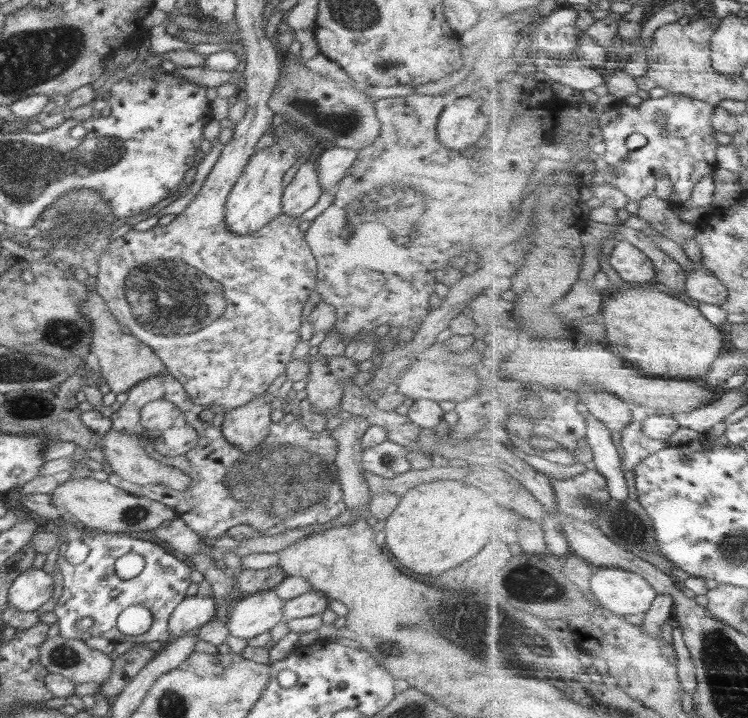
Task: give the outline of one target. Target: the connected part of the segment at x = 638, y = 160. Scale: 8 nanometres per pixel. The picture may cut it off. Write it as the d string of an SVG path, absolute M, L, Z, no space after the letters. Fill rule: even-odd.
M666 96L664 98L649 98L637 106L630 106L621 102L613 105L600 117L603 130L603 141L606 143L607 152L602 156L614 171L606 179L610 184L625 192L630 200L640 201L652 194L656 194L660 178L666 174L674 183L674 205L684 204L692 199L696 185L708 174L718 171L720 161L717 155L719 146L712 127L712 118L716 106L703 100L690 100L686 104L688 116L687 133L680 129L680 96ZM658 116L665 117L665 122L660 122ZM639 133L648 139L648 144L638 150L628 148L628 138Z

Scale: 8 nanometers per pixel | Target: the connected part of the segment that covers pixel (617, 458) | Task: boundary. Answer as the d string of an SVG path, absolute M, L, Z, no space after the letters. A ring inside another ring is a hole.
M589 417L587 422L589 430L586 441L596 456L593 468L607 479L612 499L619 502L630 501L630 486L624 474L622 454L614 442L612 429L598 418Z

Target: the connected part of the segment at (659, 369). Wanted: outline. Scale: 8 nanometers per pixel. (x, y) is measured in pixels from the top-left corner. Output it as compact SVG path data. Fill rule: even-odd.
M632 283L622 292L606 297L600 321L604 322L611 347L621 358L632 364L632 368L654 374L664 379L697 379L707 375L725 352L726 336L722 327L715 326L698 309L697 303L672 295L660 286L639 286Z

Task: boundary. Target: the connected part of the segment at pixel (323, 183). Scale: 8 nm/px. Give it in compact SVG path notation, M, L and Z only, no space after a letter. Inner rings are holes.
M332 147L325 150L315 163L321 189L333 195L339 180L344 178L344 172L352 166L356 157L357 150L352 148Z

